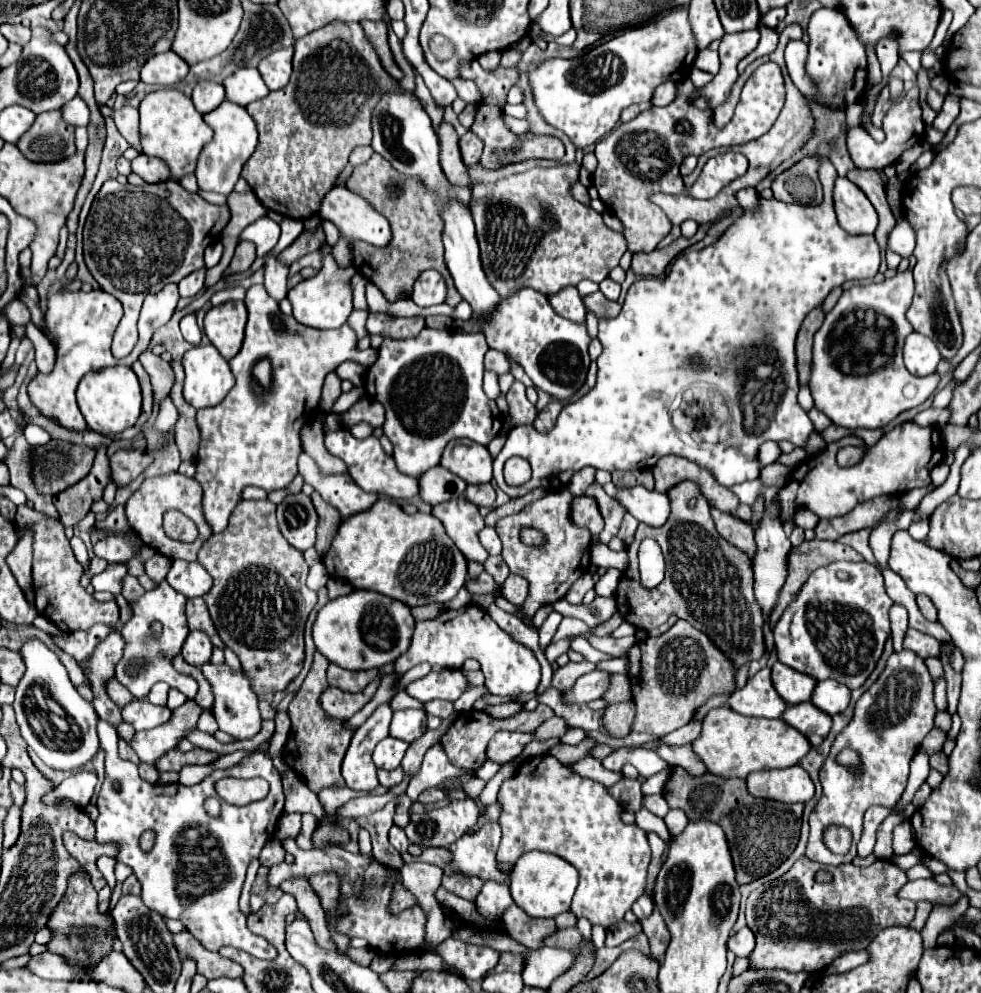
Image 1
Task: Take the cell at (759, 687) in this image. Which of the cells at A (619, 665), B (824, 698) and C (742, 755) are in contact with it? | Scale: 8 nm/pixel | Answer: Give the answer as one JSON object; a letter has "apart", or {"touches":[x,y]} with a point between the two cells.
{"A":"apart","B":"apart","C":{"touches":[751,716]}}

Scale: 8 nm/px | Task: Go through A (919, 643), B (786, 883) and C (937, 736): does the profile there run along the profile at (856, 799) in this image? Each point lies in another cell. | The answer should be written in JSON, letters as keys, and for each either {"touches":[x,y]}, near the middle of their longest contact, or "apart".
{"A":{"touches":[915,653]},"B":{"touches":[826,865]},"C":{"touches":[926,735]}}

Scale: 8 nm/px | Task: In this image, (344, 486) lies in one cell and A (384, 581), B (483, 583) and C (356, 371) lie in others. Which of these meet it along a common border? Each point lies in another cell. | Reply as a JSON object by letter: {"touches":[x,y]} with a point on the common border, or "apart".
{"A":{"touches":[362,511]},"B":"apart","C":"apart"}

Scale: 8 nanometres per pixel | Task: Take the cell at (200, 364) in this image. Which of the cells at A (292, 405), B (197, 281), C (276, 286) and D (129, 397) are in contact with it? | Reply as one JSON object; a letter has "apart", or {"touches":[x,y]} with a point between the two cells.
{"A":{"touches":[227,392]},"B":"apart","C":"apart","D":"apart"}

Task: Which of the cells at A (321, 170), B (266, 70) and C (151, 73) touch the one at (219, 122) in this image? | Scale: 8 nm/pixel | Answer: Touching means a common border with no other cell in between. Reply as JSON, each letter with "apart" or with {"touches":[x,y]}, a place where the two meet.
{"A":{"touches":[257,138]},"B":"apart","C":"apart"}

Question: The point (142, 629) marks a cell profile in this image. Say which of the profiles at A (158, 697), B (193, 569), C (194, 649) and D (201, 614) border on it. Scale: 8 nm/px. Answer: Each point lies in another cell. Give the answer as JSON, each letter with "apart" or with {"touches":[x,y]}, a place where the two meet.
{"A":{"touches":[155,684]},"B":{"touches":[176,590]},"C":{"touches":[184,641]},"D":{"touches":[186,615]}}

